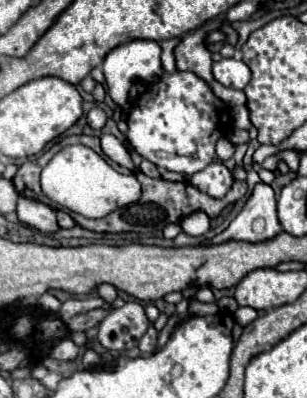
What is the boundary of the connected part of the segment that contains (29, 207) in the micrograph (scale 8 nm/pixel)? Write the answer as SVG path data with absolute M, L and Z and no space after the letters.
M20 197L16 205L16 213L22 223L38 229L40 233L56 233L60 229L56 223L56 211L40 201Z

